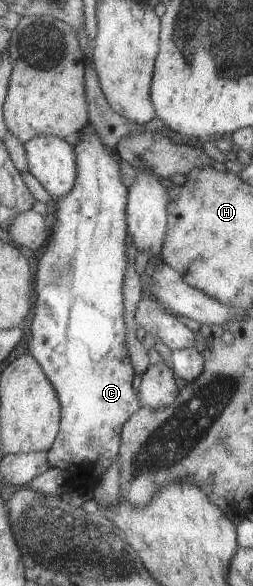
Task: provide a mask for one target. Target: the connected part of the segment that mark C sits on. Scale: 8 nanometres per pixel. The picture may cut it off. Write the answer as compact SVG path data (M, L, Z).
M89 123L79 131L79 140L72 145L76 179L66 195L56 199L52 231L44 253L36 263L33 276L33 315L30 320L28 353L36 360L52 384L60 404L59 430L48 448L49 467L67 473L65 491L92 493L100 476L118 456L120 432L124 422L141 403L132 389L135 372L126 347L123 320L122 282L128 265L126 253L126 212L128 183L120 174L116 150L106 147Z

